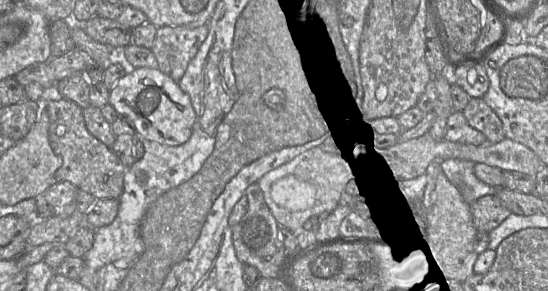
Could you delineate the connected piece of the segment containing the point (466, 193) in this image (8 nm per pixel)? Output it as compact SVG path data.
M445 159L442 162L443 172L470 205L482 196L495 195L499 189L480 181L474 173L474 165L471 161L461 159Z

